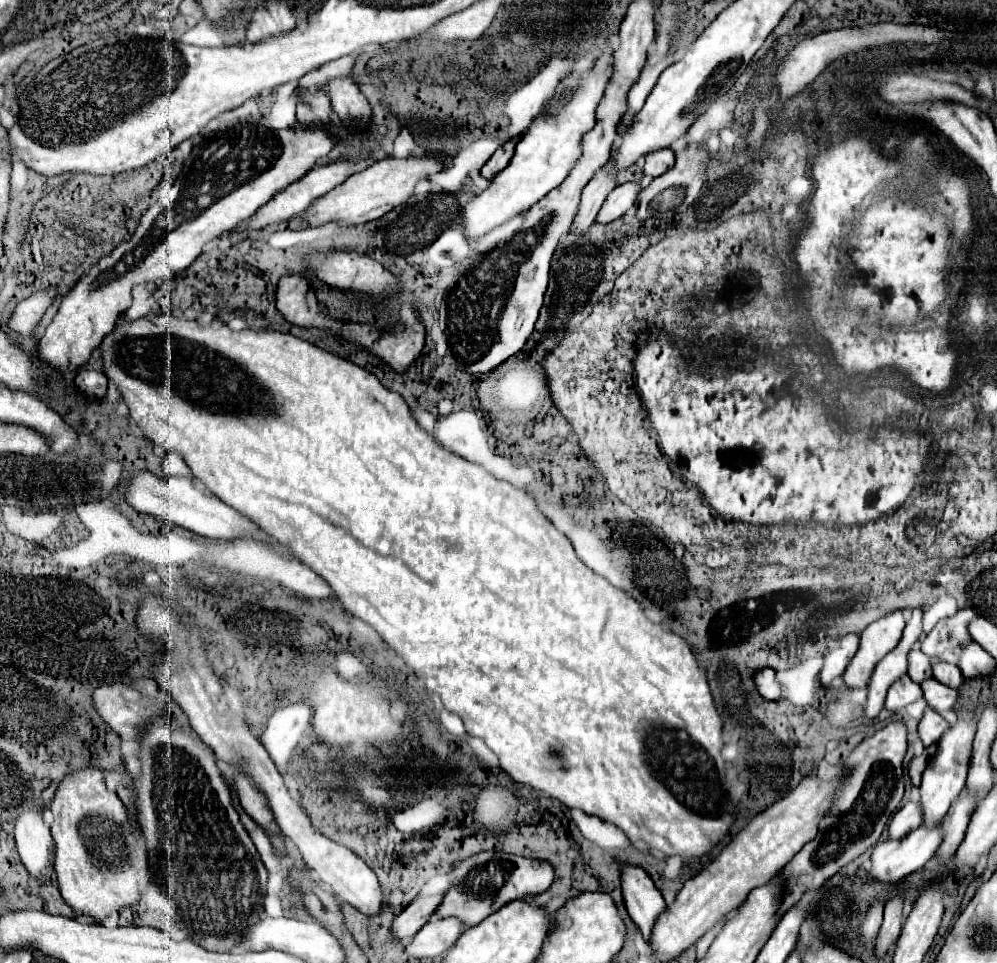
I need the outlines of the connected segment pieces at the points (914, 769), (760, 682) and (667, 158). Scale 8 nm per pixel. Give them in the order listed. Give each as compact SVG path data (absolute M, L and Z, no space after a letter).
M921 754L921 756L917 756L917 758L913 758L909 762L909 776L911 776L913 786L921 784L921 774L923 774L923 770L927 766L927 760L929 760L929 754Z
M763 668L755 674L755 684L757 684L757 690L763 698L769 698L769 700L779 700L783 696L783 686L781 682L777 680L777 674L773 668Z
M661 148L653 154L645 156L645 166L643 172L647 176L661 176L665 170L669 170L675 164L675 154L669 148Z

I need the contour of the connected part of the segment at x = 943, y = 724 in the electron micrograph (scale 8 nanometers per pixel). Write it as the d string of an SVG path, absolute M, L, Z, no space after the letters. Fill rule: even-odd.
M927 708L923 720L919 722L919 736L921 736L921 740L923 740L925 746L931 746L931 744L935 744L935 742L941 738L941 734L943 734L947 728L949 728L947 720L941 718L935 710Z

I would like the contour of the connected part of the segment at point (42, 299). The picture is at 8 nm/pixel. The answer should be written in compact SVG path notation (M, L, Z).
M43 290L43 292L37 292L37 294L25 298L23 302L17 304L17 308L9 320L9 326L19 334L31 334L53 302L55 302L53 290Z

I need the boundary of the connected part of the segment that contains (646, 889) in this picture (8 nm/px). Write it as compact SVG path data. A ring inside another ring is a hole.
M625 866L621 880L625 908L633 922L639 926L645 942L649 942L655 920L665 912L667 904L643 868Z

